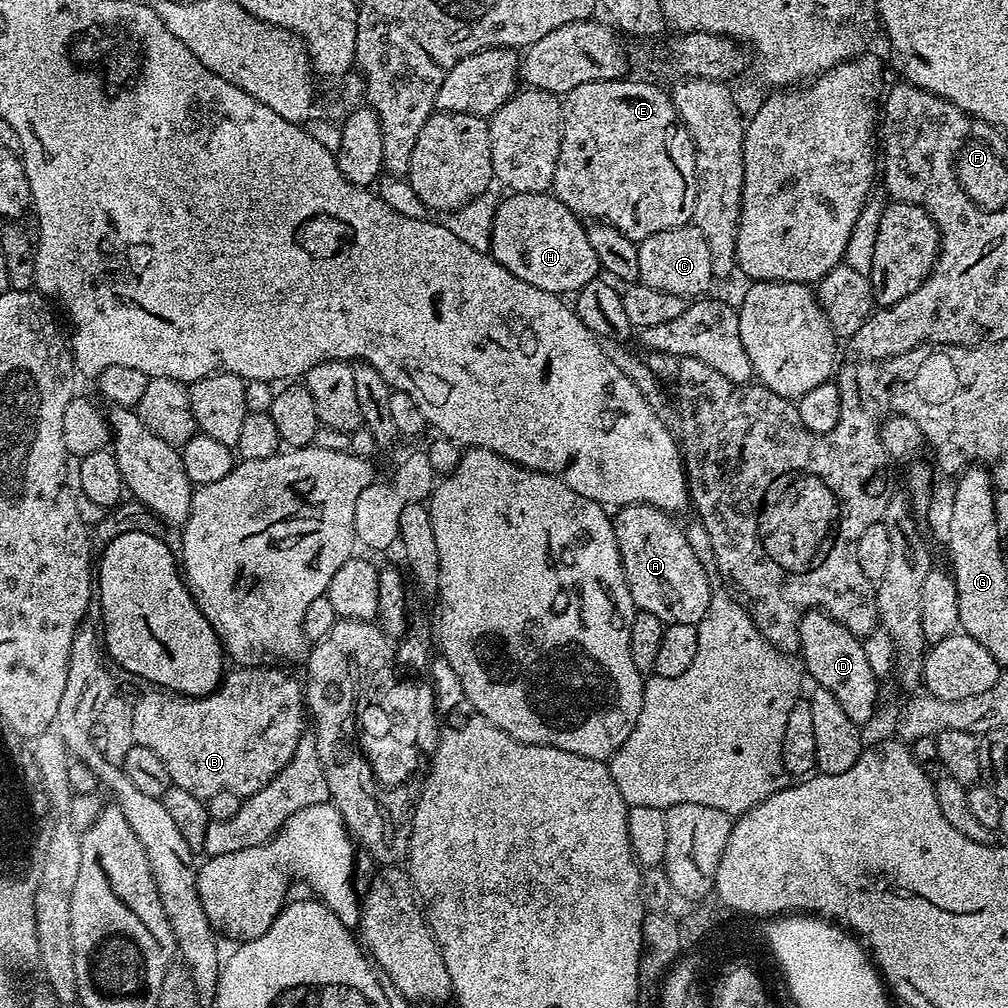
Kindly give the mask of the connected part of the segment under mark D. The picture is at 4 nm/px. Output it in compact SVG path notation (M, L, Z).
M813 610L811 612L808 612L804 615L802 618L802 622L800 623L800 651L799 655L801 657L804 656L804 664L803 667L806 669L808 667L808 672L810 675L813 676L814 679L816 679L815 683L819 685L819 687L825 688L826 690L830 690L830 694L834 694L835 700L839 702L842 706L842 711L847 714L847 716L850 718L850 722L854 722L855 724L859 724L861 726L867 726L868 723L872 720L872 715L876 712L876 699L880 696L880 688L878 685L876 685L876 672L874 669L872 669L872 660L870 657L868 657L868 652L866 649L863 648L861 637L858 637L853 634L850 630L846 630L846 626L842 626L839 624L837 620L835 620L834 617L828 616L825 614L825 612L819 611L819 610Z

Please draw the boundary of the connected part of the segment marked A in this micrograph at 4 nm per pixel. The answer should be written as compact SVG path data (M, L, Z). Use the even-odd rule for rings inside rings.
M626 504L617 512L620 513L615 513L612 525L614 526L614 534L618 538L618 550L620 551L622 566L624 567L624 573L626 574L626 586L630 590L630 598L636 603L637 609L642 612L654 614L665 626L669 624L699 624L702 618L706 618L706 610L708 609L708 603L710 602L710 598L714 591L714 585L708 581L709 569L702 562L698 562L698 554L694 554L694 550L690 546L687 531L685 531L683 527L679 528L679 526L672 521L675 519L673 519L669 513L664 512L660 508L650 506L649 504Z

